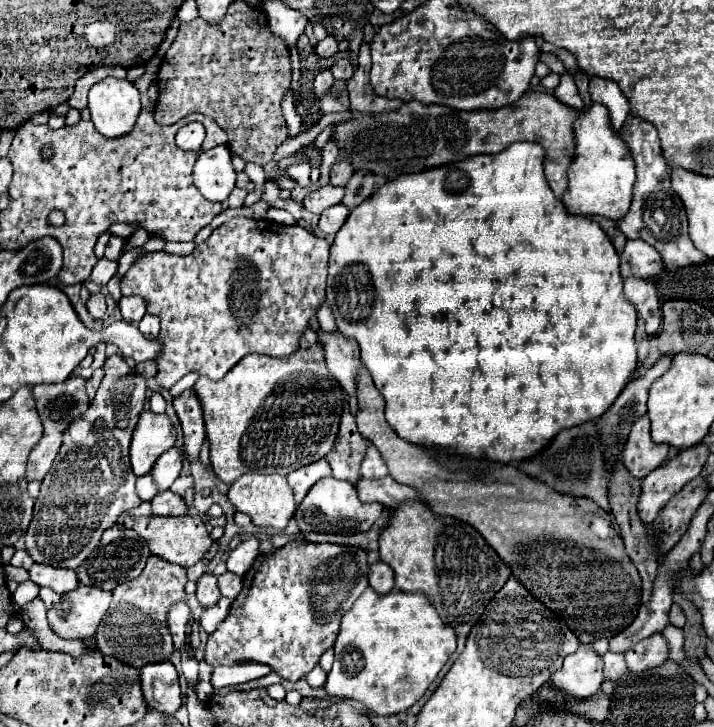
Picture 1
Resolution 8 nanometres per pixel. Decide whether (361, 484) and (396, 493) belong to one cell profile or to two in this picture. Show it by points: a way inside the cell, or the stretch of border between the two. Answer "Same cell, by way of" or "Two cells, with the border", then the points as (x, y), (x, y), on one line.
Same cell, by way of (374, 485)

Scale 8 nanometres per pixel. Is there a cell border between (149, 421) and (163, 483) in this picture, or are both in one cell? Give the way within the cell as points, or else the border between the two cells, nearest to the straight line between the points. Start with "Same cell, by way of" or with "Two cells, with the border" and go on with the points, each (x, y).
Two cells, with the border (151, 474), (152, 469), (155, 467), (156, 461), (166, 451), (168, 451), (169, 448), (172, 448), (174, 446)

